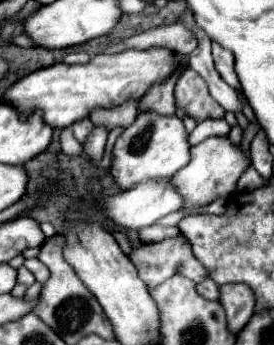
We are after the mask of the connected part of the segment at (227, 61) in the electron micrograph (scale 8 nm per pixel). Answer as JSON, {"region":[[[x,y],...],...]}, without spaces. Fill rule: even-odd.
{"region":[[[213,44],[213,60],[215,60],[215,68],[217,68],[217,72],[221,74],[221,78],[223,78],[231,88],[239,90],[241,84],[239,84],[239,80],[237,80],[235,70],[233,70],[233,56],[231,56],[231,52],[227,52],[227,50],[219,48],[217,44]]]}

